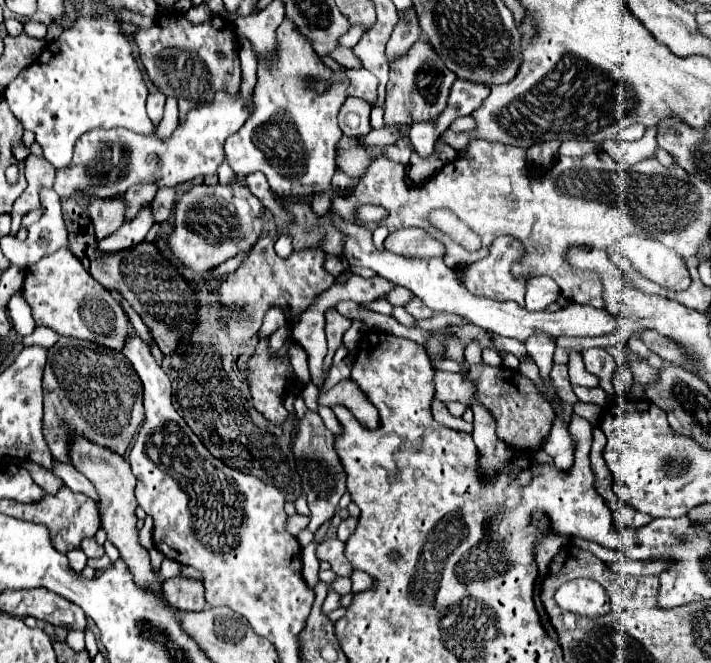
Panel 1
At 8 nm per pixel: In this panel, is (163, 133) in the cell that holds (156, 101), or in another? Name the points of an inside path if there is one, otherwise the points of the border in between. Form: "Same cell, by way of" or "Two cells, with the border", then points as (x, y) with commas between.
Two cells, with the border (155, 127), (159, 126), (159, 123), (162, 121), (162, 118), (164, 117), (167, 96)

